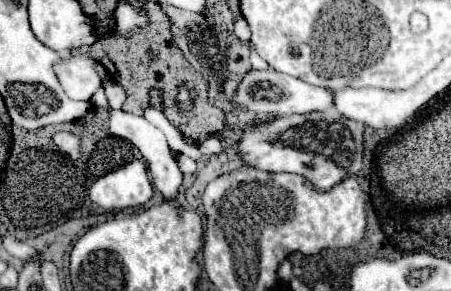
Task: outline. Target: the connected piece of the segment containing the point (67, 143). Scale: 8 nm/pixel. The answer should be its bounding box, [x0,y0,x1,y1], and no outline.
[53,132,83,162]

